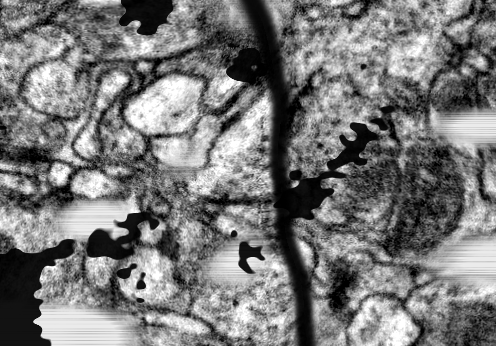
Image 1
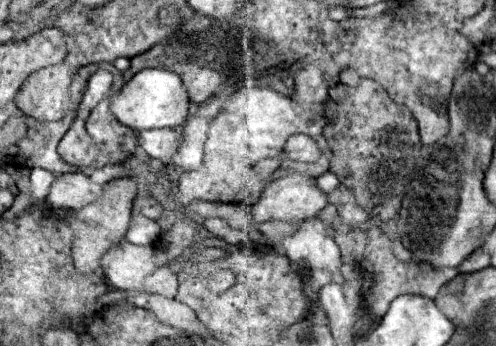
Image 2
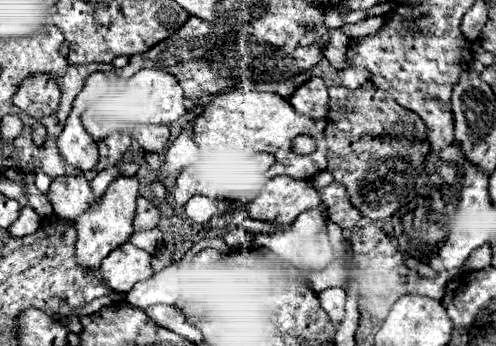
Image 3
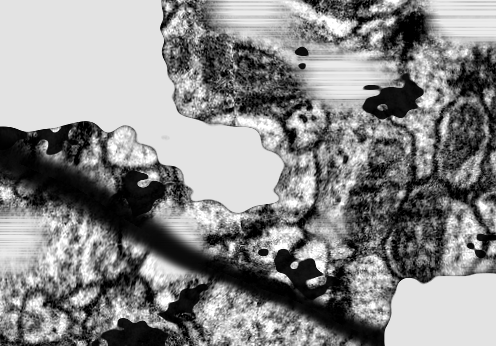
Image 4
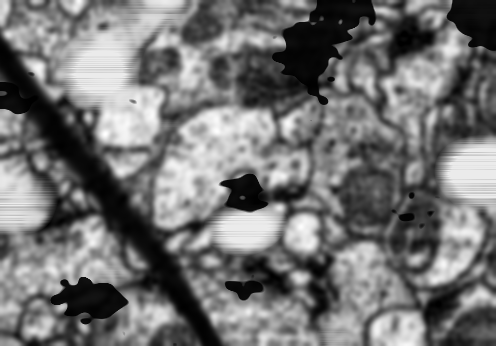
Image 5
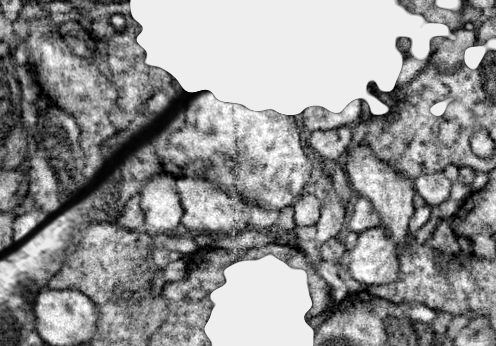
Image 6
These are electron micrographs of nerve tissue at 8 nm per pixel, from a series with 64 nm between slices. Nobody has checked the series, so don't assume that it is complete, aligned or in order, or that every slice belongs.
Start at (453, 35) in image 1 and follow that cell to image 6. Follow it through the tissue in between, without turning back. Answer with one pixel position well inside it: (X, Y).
(10, 1)

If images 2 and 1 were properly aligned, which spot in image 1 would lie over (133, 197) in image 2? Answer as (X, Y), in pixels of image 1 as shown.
(142, 194)

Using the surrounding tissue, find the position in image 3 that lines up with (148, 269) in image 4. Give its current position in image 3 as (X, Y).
(135, 296)

